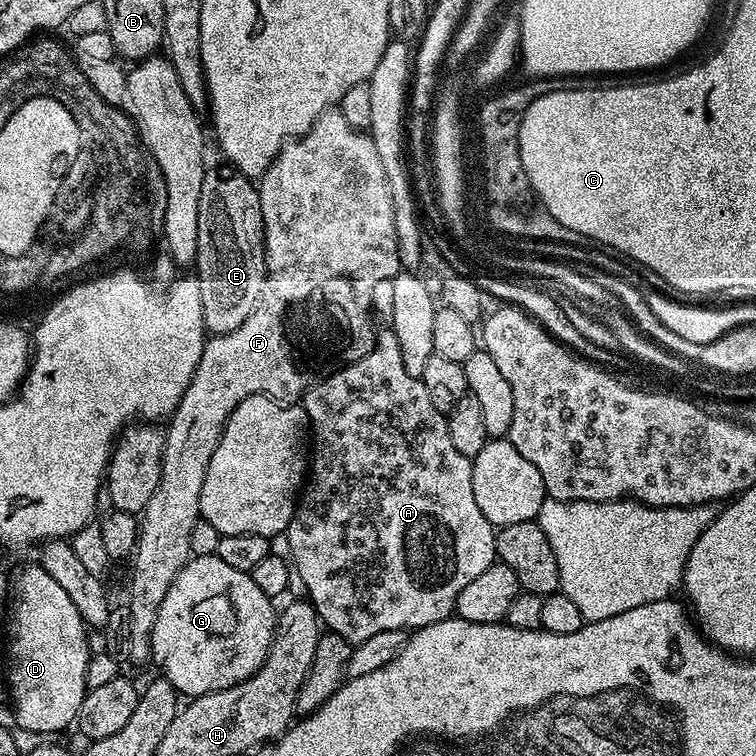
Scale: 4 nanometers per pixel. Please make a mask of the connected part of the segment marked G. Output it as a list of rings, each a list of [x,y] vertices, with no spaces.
[[[192,556],[188,563],[184,565],[182,571],[178,574],[178,578],[174,578],[174,582],[170,586],[170,590],[166,590],[166,598],[162,598],[162,606],[158,610],[158,618],[154,622],[154,630],[152,631],[152,655],[151,659],[156,660],[156,664],[161,668],[163,679],[171,680],[176,687],[177,693],[184,698],[195,698],[202,694],[210,694],[217,688],[229,688],[238,682],[246,682],[246,678],[250,678],[262,666],[262,662],[266,658],[266,654],[272,645],[272,639],[276,633],[276,618],[278,608],[273,597],[262,594],[262,590],[258,590],[258,586],[253,582],[251,575],[242,570],[234,570],[234,566],[226,566],[226,562],[222,562],[222,558],[214,556]]]

